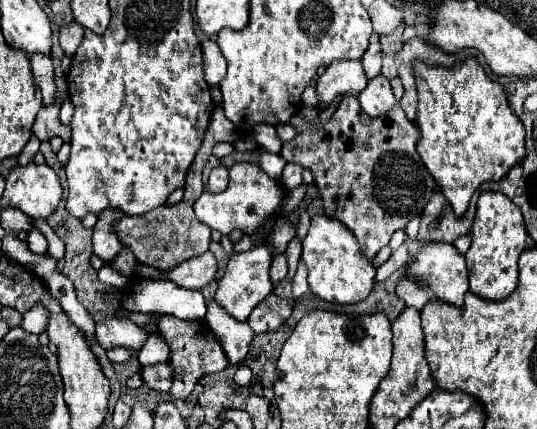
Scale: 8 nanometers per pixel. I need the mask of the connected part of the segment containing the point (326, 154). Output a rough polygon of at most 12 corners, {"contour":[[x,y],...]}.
{"contour":[[399,104],[285,142],[373,262],[437,188]]}

